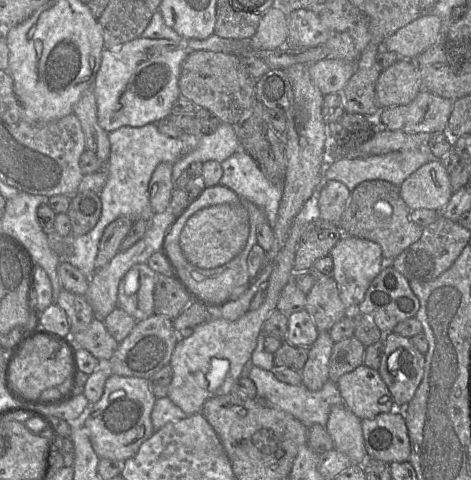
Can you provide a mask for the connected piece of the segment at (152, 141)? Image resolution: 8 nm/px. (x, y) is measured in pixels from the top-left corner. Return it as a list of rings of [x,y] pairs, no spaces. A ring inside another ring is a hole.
[[[155,123],[146,124],[141,127],[122,126],[109,133],[109,141],[110,155],[105,165],[107,181],[102,191],[98,194],[102,204],[102,211],[99,221],[91,231],[84,235],[69,235],[61,238],[68,245],[71,245],[72,252],[68,255],[58,255],[60,257],[60,262],[65,261],[70,263],[78,268],[87,278],[91,278],[91,276],[95,273],[95,259],[98,252],[99,242],[105,228],[111,222],[122,216],[130,218],[133,222],[138,220],[150,220],[155,214],[150,204],[148,188],[152,174],[159,164],[164,162],[174,164],[172,171],[172,182],[173,187],[175,187],[176,180],[192,163],[204,163],[210,160],[221,163],[241,149],[238,137],[235,133],[234,125],[228,123],[221,123],[216,131],[210,134],[204,134],[199,137],[182,134],[181,137],[177,138],[172,138],[160,133]]]

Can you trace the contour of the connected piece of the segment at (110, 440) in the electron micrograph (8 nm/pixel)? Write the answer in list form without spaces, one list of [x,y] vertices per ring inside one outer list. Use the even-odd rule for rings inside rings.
[[[111,374],[106,380],[101,398],[89,406],[83,417],[91,445],[100,458],[125,461],[138,452],[140,446],[155,432],[151,413],[156,401],[149,379]]]

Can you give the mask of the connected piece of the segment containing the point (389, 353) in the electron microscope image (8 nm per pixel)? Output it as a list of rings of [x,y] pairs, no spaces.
[[[394,332],[384,335],[384,351],[377,369],[388,387],[396,409],[402,409],[414,396],[424,373],[425,356],[412,344],[410,338]]]

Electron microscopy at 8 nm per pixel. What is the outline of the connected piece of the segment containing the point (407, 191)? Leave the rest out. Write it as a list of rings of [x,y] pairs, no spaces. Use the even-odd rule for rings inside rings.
[[[430,161],[400,185],[400,193],[411,210],[441,211],[453,195],[450,173],[440,161]]]

